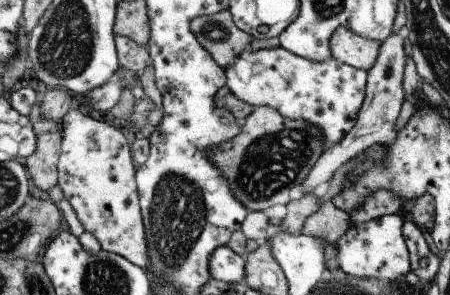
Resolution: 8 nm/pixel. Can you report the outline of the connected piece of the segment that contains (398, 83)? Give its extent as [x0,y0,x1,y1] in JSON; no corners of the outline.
[302,31,407,195]

